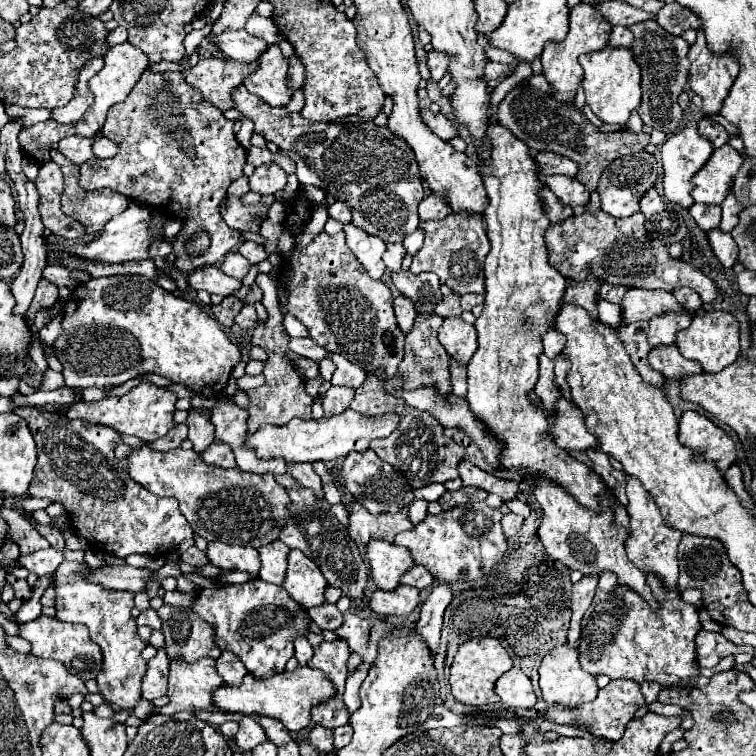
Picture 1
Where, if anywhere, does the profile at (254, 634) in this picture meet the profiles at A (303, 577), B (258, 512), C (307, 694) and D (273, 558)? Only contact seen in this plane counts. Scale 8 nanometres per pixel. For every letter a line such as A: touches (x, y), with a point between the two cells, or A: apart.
A: touches (292, 597)
B: apart
C: touches (264, 676)
D: touches (268, 581)

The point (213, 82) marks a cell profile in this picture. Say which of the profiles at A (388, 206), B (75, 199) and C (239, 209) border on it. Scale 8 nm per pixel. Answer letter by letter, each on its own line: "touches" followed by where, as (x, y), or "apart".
A: touches (232, 94)
B: apart
C: apart

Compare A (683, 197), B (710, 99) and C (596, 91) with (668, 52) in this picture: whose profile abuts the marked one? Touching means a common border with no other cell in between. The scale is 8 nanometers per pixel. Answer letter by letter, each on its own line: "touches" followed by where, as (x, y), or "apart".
A: touches (678, 128)
B: touches (689, 64)
C: touches (640, 73)

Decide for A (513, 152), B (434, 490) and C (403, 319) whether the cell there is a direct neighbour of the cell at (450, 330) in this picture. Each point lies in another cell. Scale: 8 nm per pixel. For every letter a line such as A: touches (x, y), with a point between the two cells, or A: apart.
A: touches (477, 342)
B: apart
C: apart

